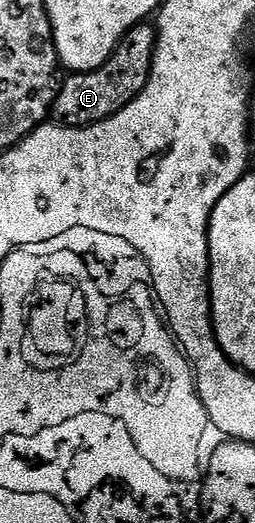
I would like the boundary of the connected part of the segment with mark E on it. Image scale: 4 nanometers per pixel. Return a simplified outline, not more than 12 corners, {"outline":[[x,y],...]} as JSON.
{"outline":[[136,24],[93,72],[61,81],[52,123],[86,128],[147,86],[158,31]]}

